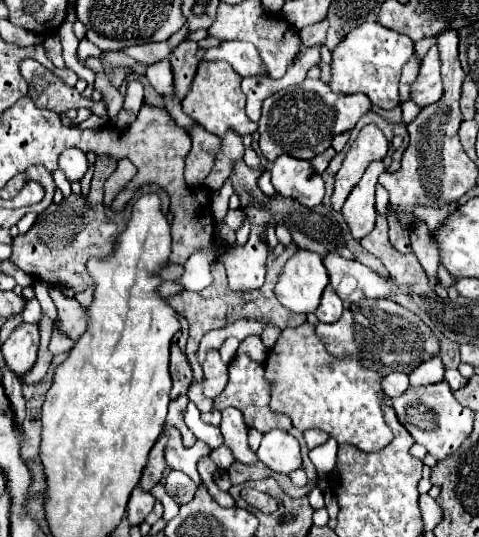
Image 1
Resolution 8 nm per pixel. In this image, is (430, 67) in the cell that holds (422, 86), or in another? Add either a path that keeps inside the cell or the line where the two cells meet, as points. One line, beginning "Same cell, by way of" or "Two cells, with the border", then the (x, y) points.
Same cell, by way of (432, 77)

